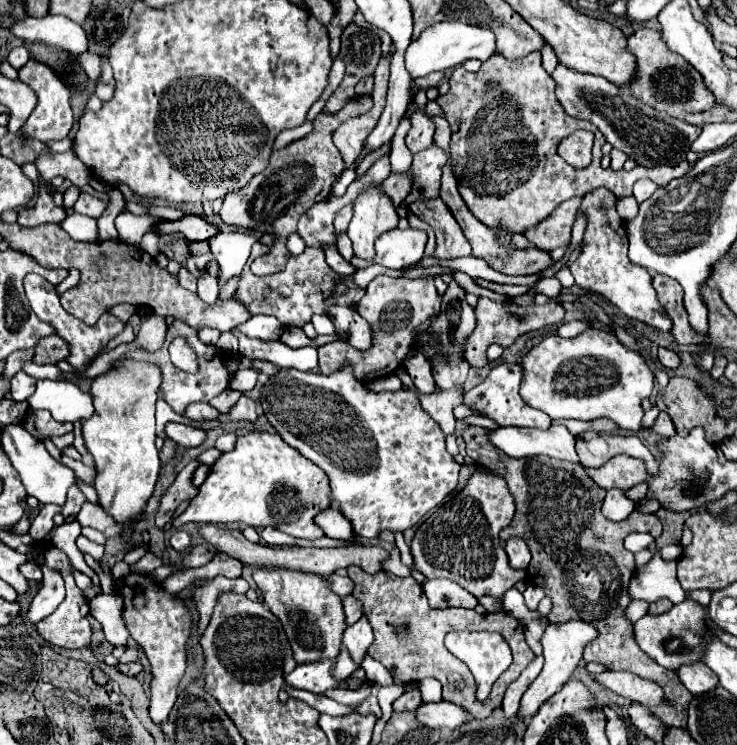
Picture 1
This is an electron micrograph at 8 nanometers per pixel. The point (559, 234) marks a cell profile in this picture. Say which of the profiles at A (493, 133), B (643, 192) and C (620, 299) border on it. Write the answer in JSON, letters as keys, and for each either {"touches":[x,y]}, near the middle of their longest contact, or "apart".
{"A":{"touches":[551,212]},"B":"apart","C":{"touches":[579,205]}}

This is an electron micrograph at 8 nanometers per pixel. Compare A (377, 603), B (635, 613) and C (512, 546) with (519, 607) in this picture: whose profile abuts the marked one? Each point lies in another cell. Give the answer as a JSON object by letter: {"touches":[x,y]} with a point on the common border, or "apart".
{"A":{"touches":[513,616]},"B":"apart","C":"apart"}

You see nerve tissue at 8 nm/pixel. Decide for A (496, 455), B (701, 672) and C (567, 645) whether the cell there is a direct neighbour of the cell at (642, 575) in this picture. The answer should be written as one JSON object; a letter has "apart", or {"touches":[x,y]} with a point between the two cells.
{"A":{"touches":[629,583]},"B":"apart","C":"apart"}

